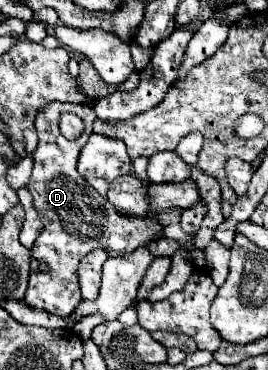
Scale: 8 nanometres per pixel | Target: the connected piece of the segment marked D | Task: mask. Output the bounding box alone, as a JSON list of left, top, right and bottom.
[24,102,162,316]

